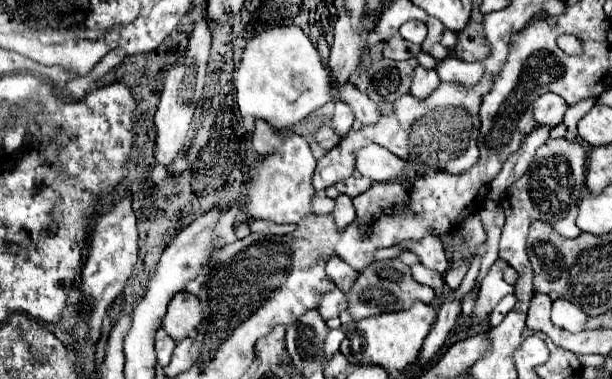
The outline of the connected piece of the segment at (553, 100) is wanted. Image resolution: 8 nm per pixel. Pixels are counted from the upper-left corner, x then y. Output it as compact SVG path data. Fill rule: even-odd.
M543 94L533 102L533 116L539 124L547 126L559 126L563 122L563 114L569 108L569 104L555 94Z

